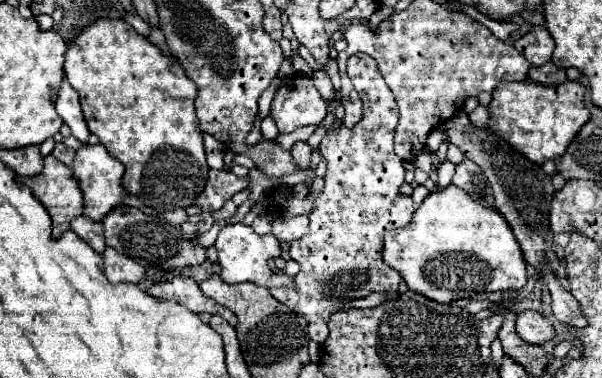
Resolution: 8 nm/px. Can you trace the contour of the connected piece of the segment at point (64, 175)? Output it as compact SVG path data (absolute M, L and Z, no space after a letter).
M52 154L44 158L44 170L32 178L18 178L26 184L36 198L44 204L52 218L52 238L60 238L70 230L70 222L84 212L84 198L80 184L74 180L72 170L58 162Z

